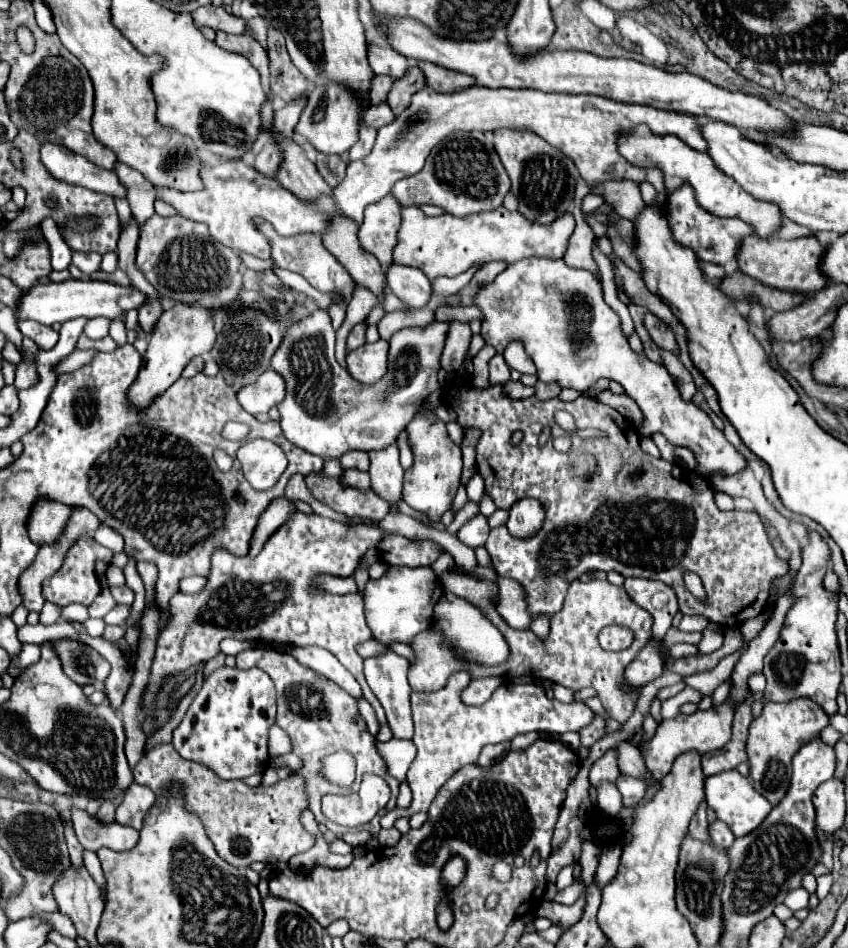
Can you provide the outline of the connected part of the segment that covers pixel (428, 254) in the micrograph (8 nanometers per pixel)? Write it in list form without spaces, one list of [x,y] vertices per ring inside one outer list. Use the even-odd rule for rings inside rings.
[[[403,207],[393,261],[417,267],[427,275],[429,281],[435,281],[441,275],[455,277],[475,263],[515,263],[527,257],[561,259],[573,229],[575,219],[571,213],[565,213],[551,225],[535,225],[533,221],[527,221],[519,211],[507,211],[505,207],[497,209],[495,213],[479,213],[465,219],[447,217],[447,213],[439,217],[427,217],[419,207]]]

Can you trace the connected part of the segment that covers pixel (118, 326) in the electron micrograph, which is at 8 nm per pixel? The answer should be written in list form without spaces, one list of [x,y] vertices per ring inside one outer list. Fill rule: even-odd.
[[[113,319],[113,321],[111,321],[109,335],[111,335],[119,345],[125,345],[125,343],[127,343],[127,339],[125,339],[125,325],[121,323],[121,319]]]

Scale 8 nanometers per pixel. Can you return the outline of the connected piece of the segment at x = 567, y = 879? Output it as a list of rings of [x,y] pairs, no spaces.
[[[573,861],[571,865],[567,865],[567,867],[563,867],[563,869],[559,871],[559,875],[557,875],[557,887],[559,887],[559,889],[563,889],[563,887],[571,885],[571,881],[573,881],[573,869],[575,869],[575,865],[577,865],[577,861]]]

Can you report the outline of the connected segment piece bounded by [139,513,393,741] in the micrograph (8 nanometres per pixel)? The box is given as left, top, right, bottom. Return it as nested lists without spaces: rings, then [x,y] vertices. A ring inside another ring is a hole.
[[[295,513],[295,517],[267,541],[255,559],[233,557],[227,551],[215,551],[207,587],[197,595],[177,593],[171,599],[173,619],[171,625],[159,635],[149,683],[141,697],[145,711],[149,711],[145,719],[139,719],[143,733],[151,735],[157,729],[153,711],[157,705],[159,687],[163,687],[169,677],[183,673],[191,665],[213,659],[219,653],[219,643],[231,637],[239,641],[267,641],[293,647],[317,645],[331,651],[357,679],[363,689],[363,697],[375,709],[381,725],[377,739],[391,739],[393,735],[383,707],[373,691],[369,691],[369,685],[363,677],[363,659],[357,653],[357,645],[373,639],[373,633],[363,617],[363,597],[361,593],[333,595],[317,583],[321,575],[353,575],[359,557],[365,551],[376,548],[383,535],[385,533],[375,525],[347,527],[327,517]]]

